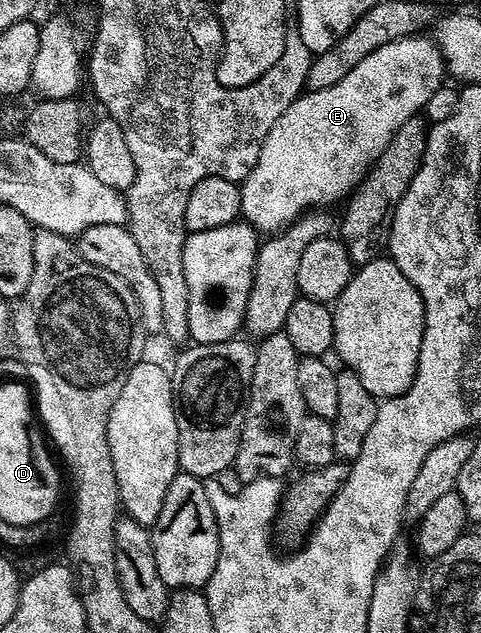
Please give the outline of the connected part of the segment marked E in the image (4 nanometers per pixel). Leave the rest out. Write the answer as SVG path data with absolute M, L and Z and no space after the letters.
M425 34L404 36L387 46L379 46L347 74L335 86L323 90L305 90L281 117L271 126L267 138L261 144L257 165L249 176L240 181L241 216L261 234L281 231L302 214L318 206L329 206L336 200L344 201L359 184L365 173L383 154L393 135L403 122L414 119L417 111L432 101L432 95L446 83L447 73L441 49L436 39Z

